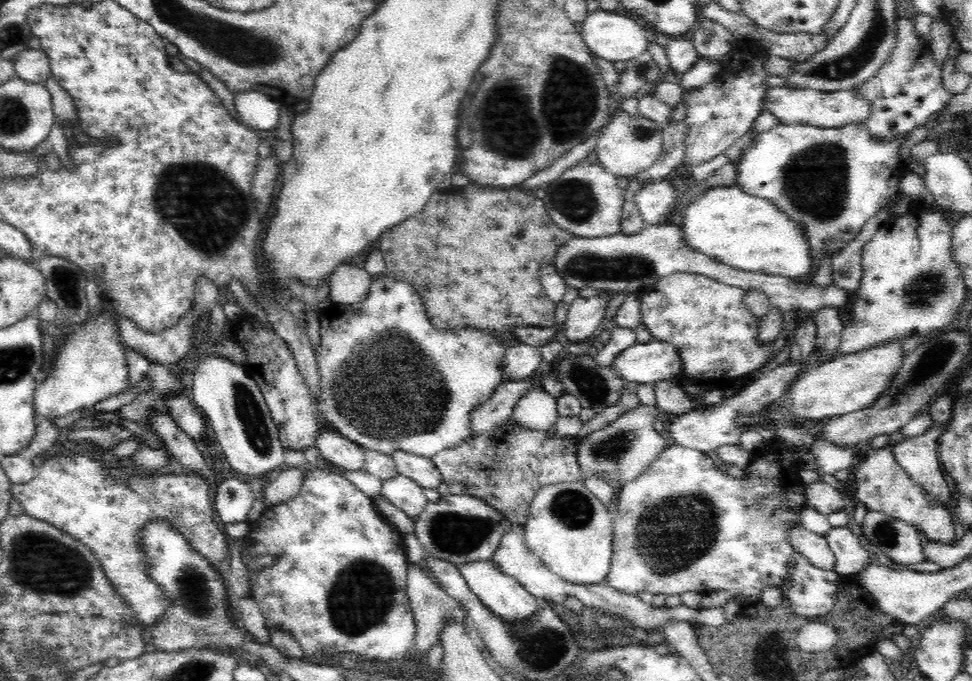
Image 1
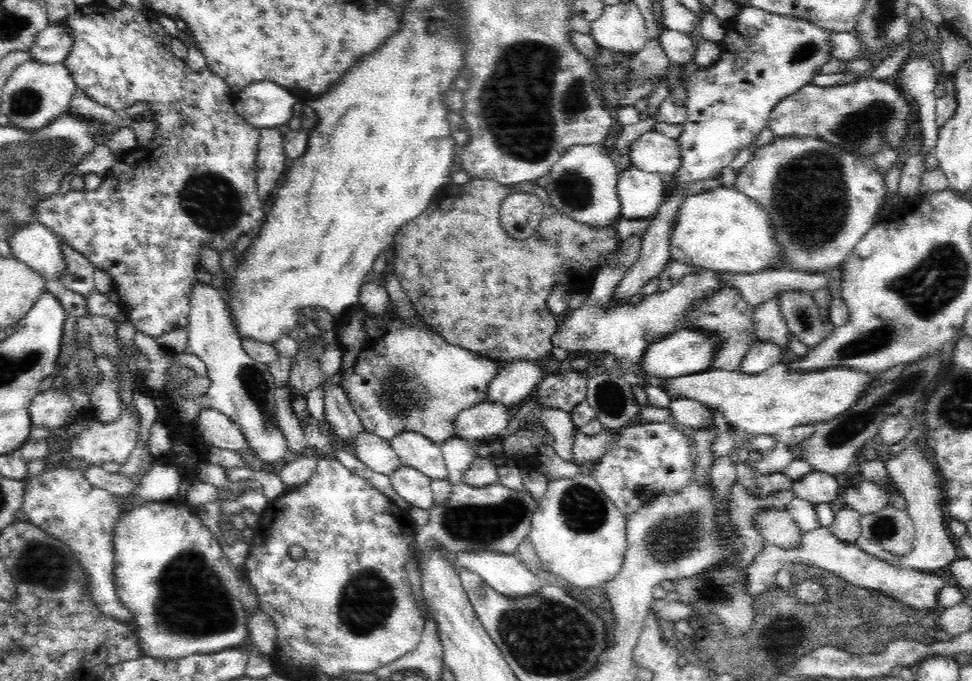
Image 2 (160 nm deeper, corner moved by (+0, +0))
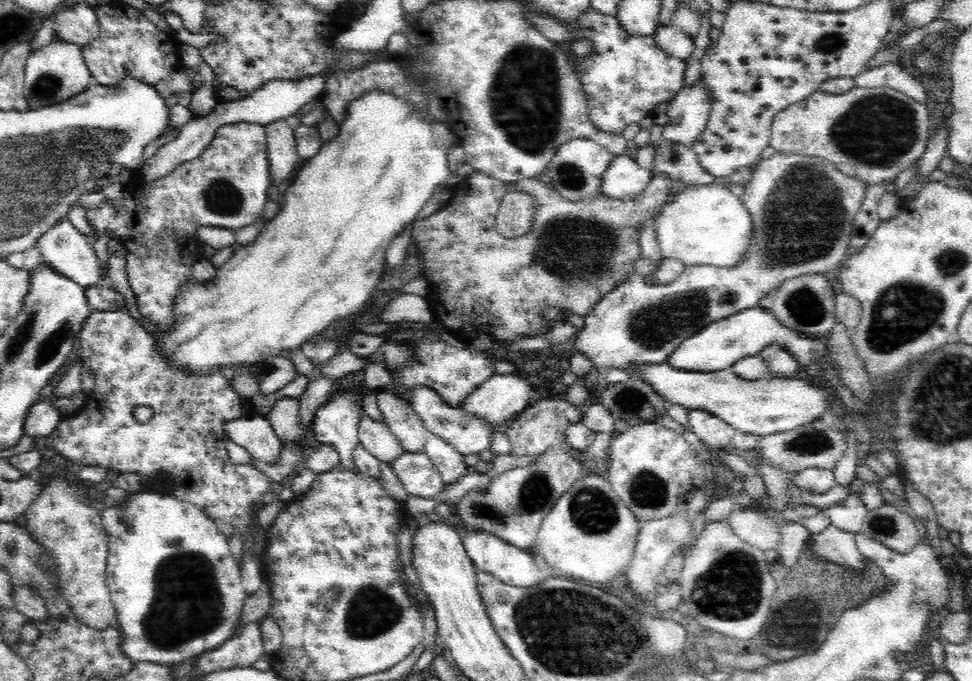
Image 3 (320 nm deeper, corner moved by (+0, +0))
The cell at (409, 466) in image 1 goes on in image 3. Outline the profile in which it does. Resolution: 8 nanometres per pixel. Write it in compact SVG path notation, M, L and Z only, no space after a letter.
M384 390L377 393L377 404L382 412L383 421L390 427L390 431L396 435L396 438L400 439L404 450L412 453L424 453L424 456L432 461L436 471L440 473L444 484L452 485L469 472L468 466L464 463L464 455L460 454L450 443L432 434L424 426L422 419L417 416L411 403L394 395L392 391Z

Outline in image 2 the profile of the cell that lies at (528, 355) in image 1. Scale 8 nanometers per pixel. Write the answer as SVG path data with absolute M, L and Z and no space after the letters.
M514 360L497 369L497 375L488 383L488 402L495 402L515 410L531 398L543 380L542 371L534 360Z

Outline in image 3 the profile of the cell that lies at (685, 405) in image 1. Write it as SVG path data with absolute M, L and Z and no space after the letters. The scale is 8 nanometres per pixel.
M689 411L689 422L692 432L708 446L720 450L728 450L734 440L736 429L720 418L706 411Z

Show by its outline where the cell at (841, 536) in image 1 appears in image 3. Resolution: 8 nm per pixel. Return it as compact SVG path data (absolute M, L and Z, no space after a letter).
M856 476L855 479L847 486L849 488L849 495L844 499L837 502L836 505L824 509L825 515L831 520L831 524L850 533L860 533L868 509L862 503L860 497L860 490L871 484L866 480L860 479Z

